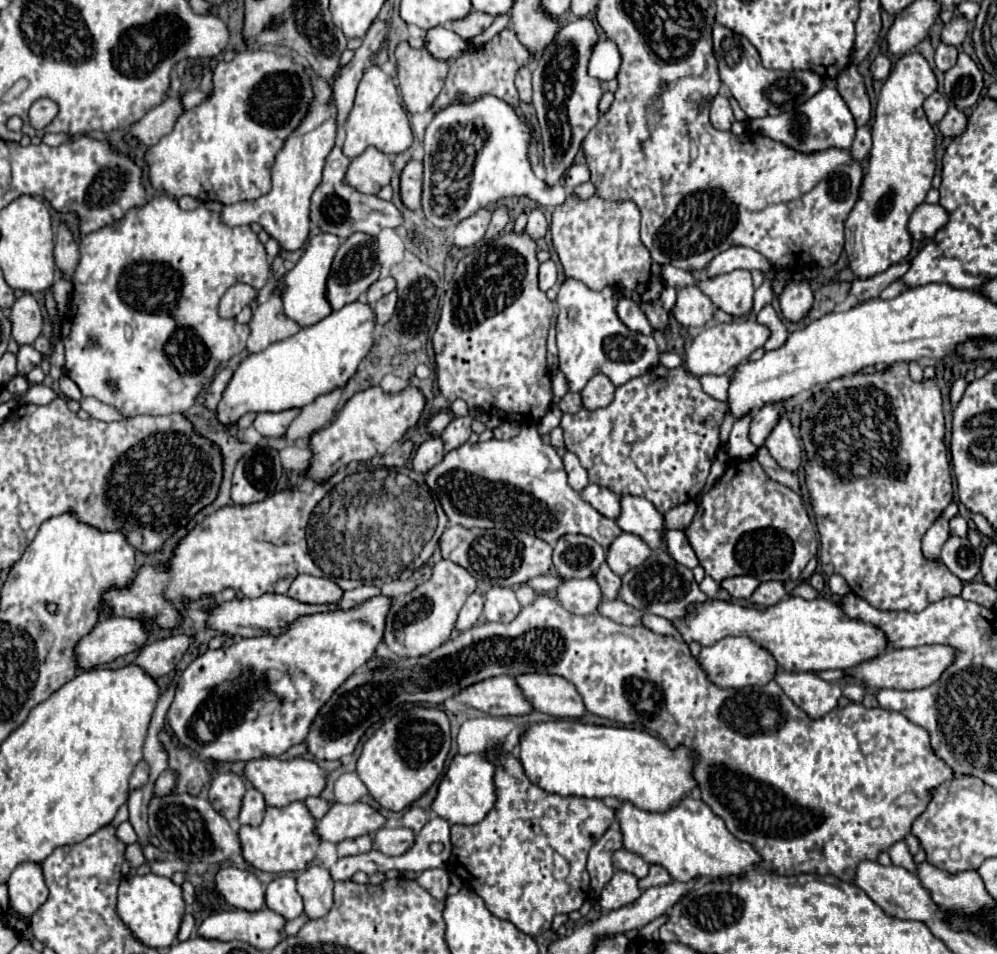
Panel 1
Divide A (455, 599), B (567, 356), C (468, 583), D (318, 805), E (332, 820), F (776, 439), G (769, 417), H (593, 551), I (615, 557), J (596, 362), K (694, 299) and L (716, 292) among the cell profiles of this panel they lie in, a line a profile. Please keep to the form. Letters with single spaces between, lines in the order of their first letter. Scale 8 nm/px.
A C
B J
D
E
F
G
H
I
K
L

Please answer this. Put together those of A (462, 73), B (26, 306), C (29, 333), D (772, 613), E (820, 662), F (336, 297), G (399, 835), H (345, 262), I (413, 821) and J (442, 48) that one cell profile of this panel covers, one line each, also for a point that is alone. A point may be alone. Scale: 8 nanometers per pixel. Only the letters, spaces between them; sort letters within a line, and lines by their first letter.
A
B C
D E
F H
G
I
J

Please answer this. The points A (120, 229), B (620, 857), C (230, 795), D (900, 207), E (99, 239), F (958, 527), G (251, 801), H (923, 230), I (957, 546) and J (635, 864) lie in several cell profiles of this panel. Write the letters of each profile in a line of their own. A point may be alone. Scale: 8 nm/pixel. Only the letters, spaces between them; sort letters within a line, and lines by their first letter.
A E
B J
C
D
F
G
H
I

